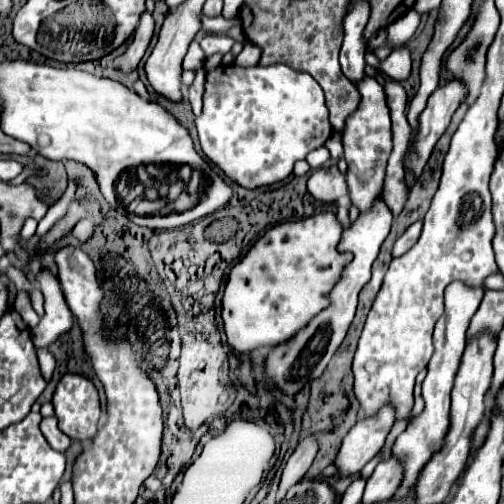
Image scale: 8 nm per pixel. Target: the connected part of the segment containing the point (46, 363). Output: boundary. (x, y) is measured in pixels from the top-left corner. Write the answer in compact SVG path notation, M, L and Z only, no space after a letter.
M37 348L37 358L39 358L39 366L41 366L41 374L45 376L45 380L51 380L53 376L53 368L55 368L55 358L47 348Z

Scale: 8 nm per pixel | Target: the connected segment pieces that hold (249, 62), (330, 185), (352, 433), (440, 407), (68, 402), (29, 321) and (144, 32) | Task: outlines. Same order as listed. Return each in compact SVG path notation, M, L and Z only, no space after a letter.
M245 42L243 52L235 58L235 64L247 68L247 66L255 66L259 62L259 58L261 58L259 48L255 48L255 44L251 44L251 42Z
M337 166L315 170L307 182L307 188L309 188L309 194L319 202L337 202L349 192L347 180L337 170Z
M385 406L375 418L359 420L345 436L335 458L335 480L345 480L363 470L363 466L381 450L393 426L393 408Z
M461 282L449 284L445 290L445 314L435 324L435 334L433 334L435 354L429 362L427 378L423 380L421 396L425 400L425 410L423 410L423 414L415 416L415 420L409 424L409 428L405 432L401 432L393 444L393 456L403 466L403 478L395 492L397 500L405 500L407 496L411 496L415 492L415 484L417 484L417 476L421 474L421 468L429 462L429 456L433 456L433 452L441 450L441 444L445 442L445 436L451 426L449 394L453 388L457 368L461 364L461 352L465 350L465 332L469 328L471 316L477 312L477 308L481 304L481 298L483 298L483 288L467 288Z
M65 374L53 394L53 408L59 428L77 440L97 434L101 416L99 392L91 380L79 374Z
M19 292L17 294L17 298L15 298L17 302L13 304L13 308L19 312L19 316L25 320L25 324L29 326L29 328L33 328L33 326L37 326L37 322L39 322L39 316L37 316L37 312L31 308L31 302L29 302L29 296L25 294L25 292Z
M145 10L145 12L141 14L139 26L137 26L137 30L135 30L135 34L133 34L133 40L131 40L131 44L127 46L125 54L121 54L121 56L115 58L115 66L117 66L117 68L121 68L123 72L129 72L129 70L133 70L133 68L137 68L137 64L141 62L141 58L143 58L147 46L149 46L151 36L153 36L153 26L155 26L153 16L151 16L151 12Z

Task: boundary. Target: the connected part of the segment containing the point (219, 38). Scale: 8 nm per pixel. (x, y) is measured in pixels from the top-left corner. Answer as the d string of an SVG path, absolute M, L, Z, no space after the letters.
M205 34L205 36L199 38L199 44L201 44L203 52L207 56L211 56L215 52L223 52L225 54L233 46L233 40L227 38L227 36L223 36L223 34Z

